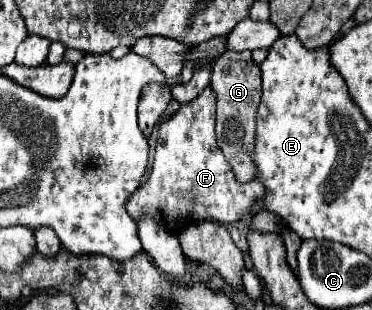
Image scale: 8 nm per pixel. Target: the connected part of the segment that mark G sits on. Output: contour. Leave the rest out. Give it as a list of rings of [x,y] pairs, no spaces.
[[[225,52],[213,62],[211,72],[211,88],[217,98],[217,118],[215,118],[215,132],[217,144],[223,150],[231,170],[239,182],[249,182],[255,178],[253,170],[253,138],[255,138],[255,112],[261,98],[261,70],[253,62],[251,52]]]

